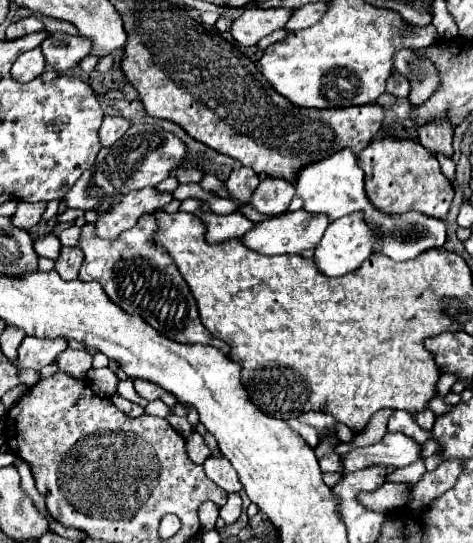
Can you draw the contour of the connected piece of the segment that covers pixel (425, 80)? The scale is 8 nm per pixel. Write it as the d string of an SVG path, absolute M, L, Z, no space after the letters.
M398 51L394 59L394 69L410 79L410 103L424 103L432 91L436 91L436 69L426 59L418 57L416 51Z

